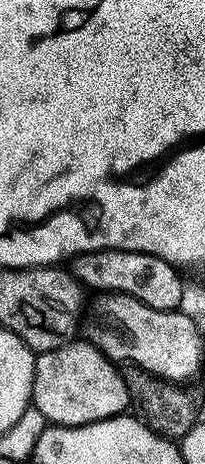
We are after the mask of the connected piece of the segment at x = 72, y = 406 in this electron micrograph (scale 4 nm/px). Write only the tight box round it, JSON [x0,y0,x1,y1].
[32,343,131,427]

